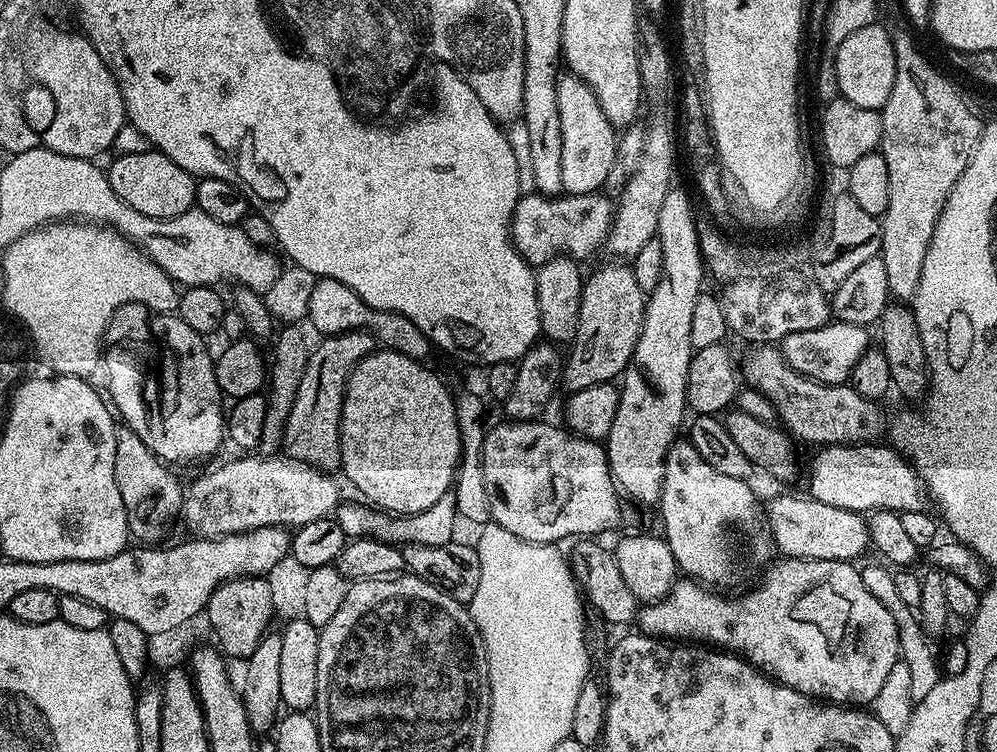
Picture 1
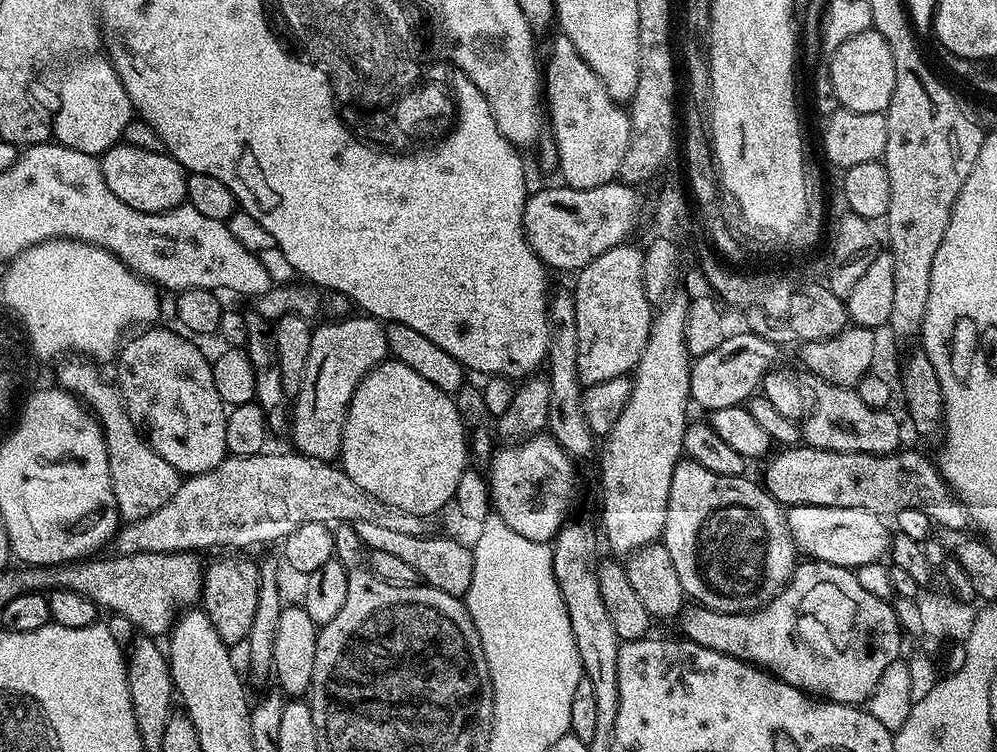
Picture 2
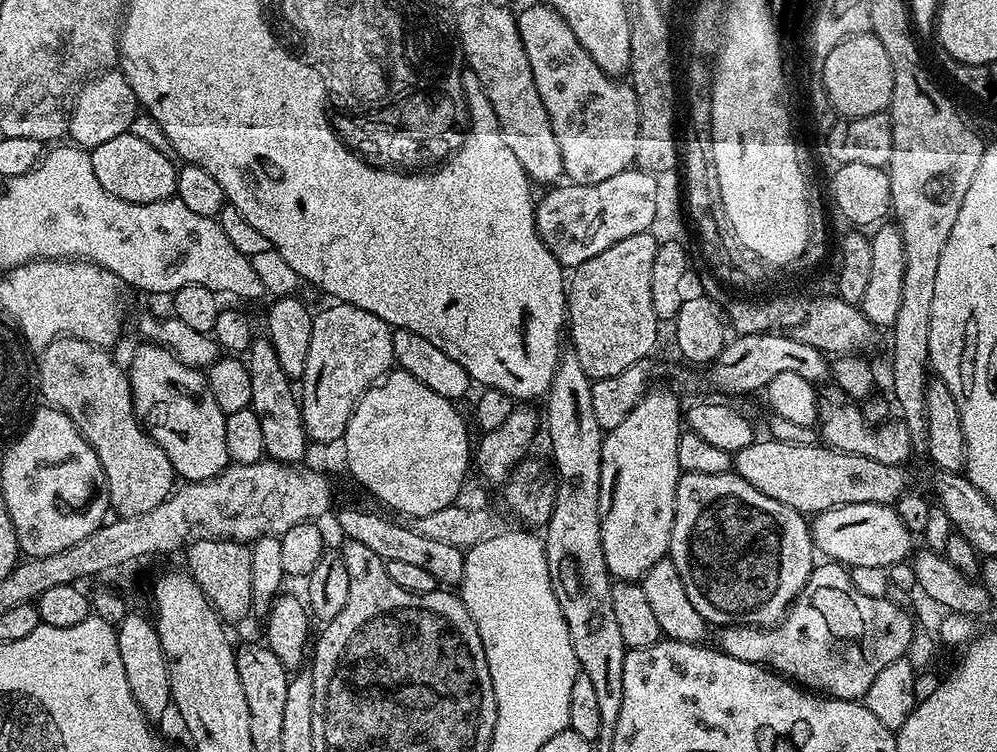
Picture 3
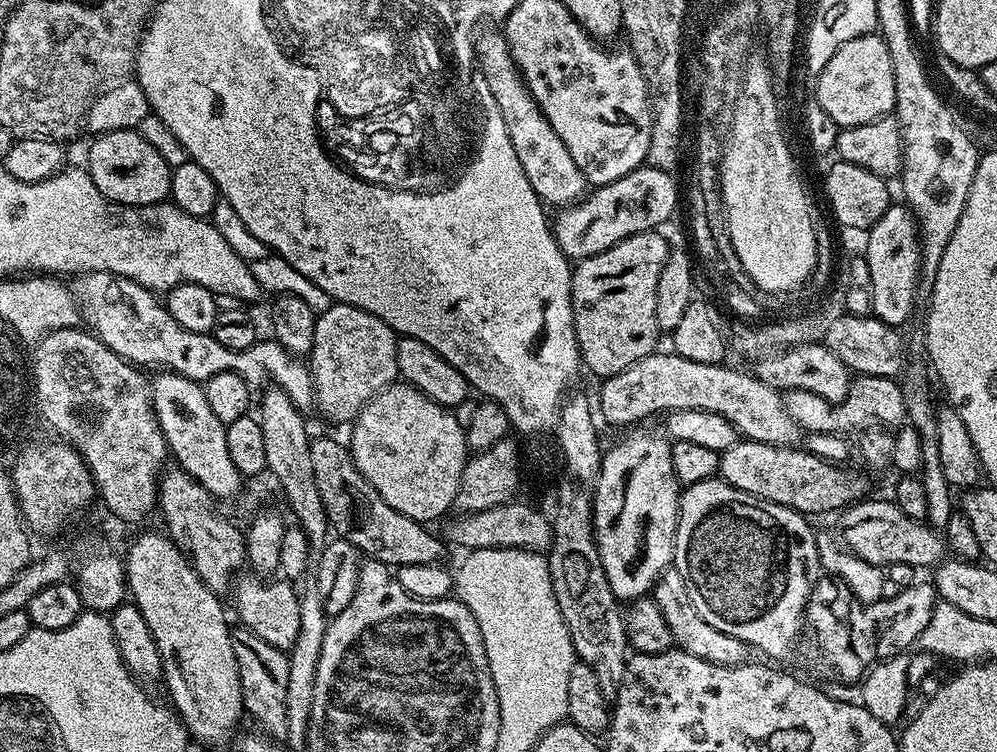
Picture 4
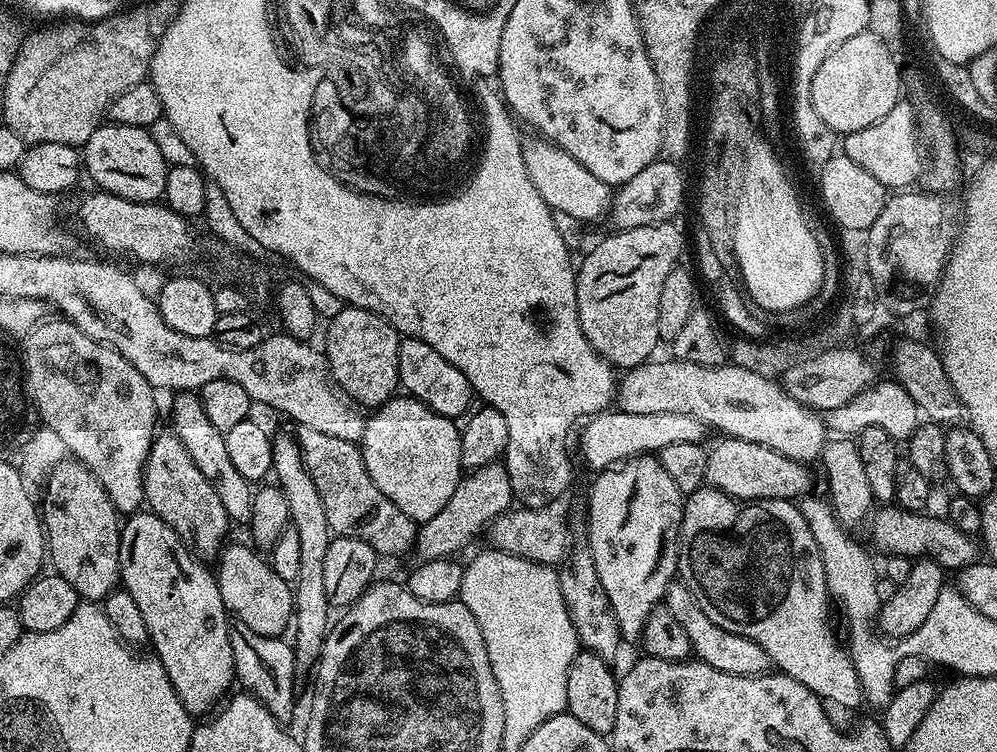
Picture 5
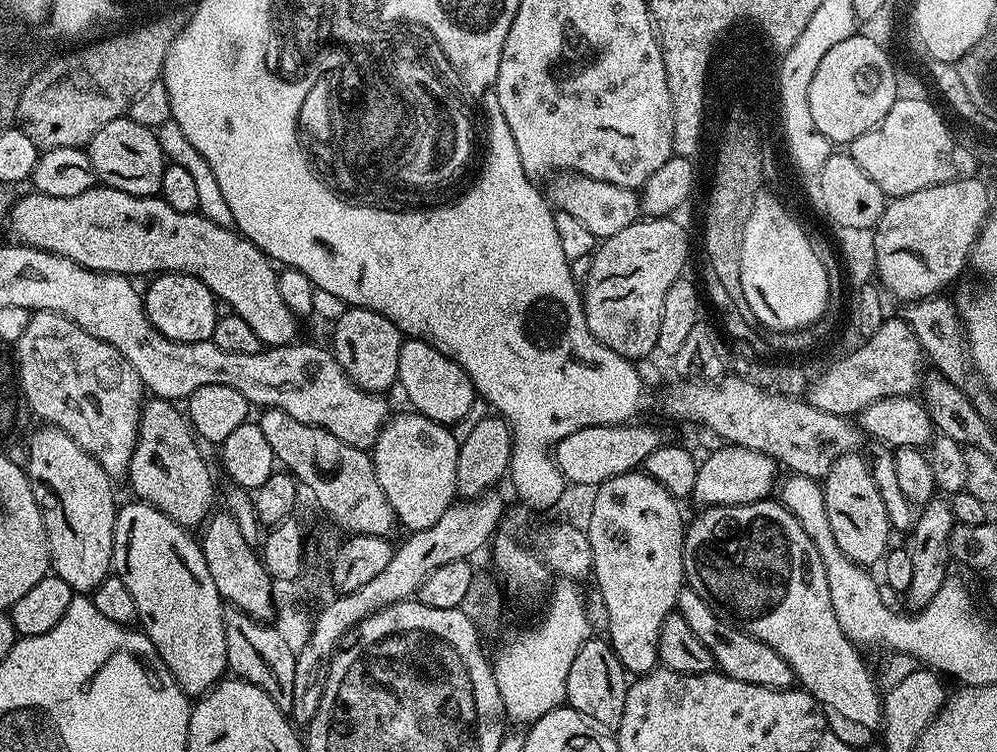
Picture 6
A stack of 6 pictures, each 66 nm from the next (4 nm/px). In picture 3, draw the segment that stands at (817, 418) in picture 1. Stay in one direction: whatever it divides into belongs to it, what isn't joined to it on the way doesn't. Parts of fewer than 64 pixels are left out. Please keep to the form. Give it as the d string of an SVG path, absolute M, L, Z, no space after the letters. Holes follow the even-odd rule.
M844 398L839 399L826 403L823 401L818 408L818 433L827 447L871 458L887 465L903 465L908 462L906 460L908 456L911 457L913 451L909 428L905 426L903 420L894 418L883 421L879 426L870 425L863 411L855 403Z

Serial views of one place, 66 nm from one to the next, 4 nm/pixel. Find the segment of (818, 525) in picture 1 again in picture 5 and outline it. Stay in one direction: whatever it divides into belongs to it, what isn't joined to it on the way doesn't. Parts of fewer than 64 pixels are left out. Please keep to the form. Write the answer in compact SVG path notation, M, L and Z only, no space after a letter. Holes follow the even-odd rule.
M899 506L877 507L870 516L872 540L877 550L888 556L937 560L945 570L959 570L981 559L981 545L969 533L958 530L956 524L947 518L939 520L936 516L928 515L924 512L907 512Z

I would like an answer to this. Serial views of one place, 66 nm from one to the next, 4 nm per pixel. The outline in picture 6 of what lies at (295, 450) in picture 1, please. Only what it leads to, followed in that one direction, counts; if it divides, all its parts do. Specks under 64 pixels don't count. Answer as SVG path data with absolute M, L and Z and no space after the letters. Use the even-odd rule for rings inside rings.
M345 307L342 318L331 325L332 344L330 351L338 366L359 388L367 392L387 393L387 388L397 383L396 375L400 365L400 341L402 334L396 324L382 314L369 308Z

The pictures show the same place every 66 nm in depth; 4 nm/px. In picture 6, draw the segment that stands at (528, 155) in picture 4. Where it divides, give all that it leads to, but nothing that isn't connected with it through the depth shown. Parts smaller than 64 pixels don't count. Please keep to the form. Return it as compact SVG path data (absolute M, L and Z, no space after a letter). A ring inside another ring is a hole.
M575 174L553 175L550 183L552 185L546 188L546 196L553 209L578 218L597 238L613 236L618 234L618 230L626 230L626 226L630 226L641 215L640 197L631 188Z

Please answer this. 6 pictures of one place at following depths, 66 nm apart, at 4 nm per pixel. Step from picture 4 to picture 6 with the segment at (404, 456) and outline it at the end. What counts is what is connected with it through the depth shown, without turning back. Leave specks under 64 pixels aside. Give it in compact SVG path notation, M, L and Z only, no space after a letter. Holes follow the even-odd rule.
M407 410L401 416L393 415L378 434L376 445L370 450L374 470L378 474L378 486L392 507L393 517L408 527L409 533L426 530L446 514L446 510L457 499L456 467L460 453L460 440L453 429L446 424L439 424L426 418L420 412Z

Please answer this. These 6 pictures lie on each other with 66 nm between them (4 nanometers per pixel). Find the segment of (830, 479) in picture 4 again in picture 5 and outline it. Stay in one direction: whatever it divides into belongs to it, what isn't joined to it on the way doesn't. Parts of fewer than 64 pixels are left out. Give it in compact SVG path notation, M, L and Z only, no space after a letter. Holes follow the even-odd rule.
M720 438L716 445L708 448L707 483L736 500L799 501L813 491L808 471L809 465L786 458L786 454L778 454L778 450L758 446L758 442Z

